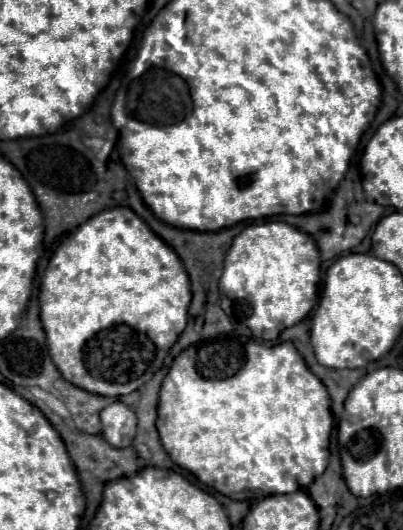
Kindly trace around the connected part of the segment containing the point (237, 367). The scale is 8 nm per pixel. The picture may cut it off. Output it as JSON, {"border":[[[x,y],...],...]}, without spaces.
{"border":[[[216,337],[216,339],[204,341],[204,343],[196,343],[196,345],[188,347],[188,349],[184,349],[174,359],[168,375],[162,381],[156,427],[158,427],[160,441],[162,441],[164,449],[166,449],[166,453],[172,457],[172,461],[176,465],[196,473],[196,477],[204,485],[214,487],[222,495],[228,495],[232,499],[258,501],[258,499],[264,499],[268,495],[293,493],[296,491],[296,487],[307,488],[314,481],[314,477],[324,473],[324,469],[328,465],[328,455],[330,455],[328,443],[330,443],[330,431],[332,431],[332,423],[334,423],[330,405],[332,405],[332,401],[330,401],[330,395],[328,395],[324,383],[306,367],[304,359],[300,357],[300,353],[296,351],[296,347],[290,341],[284,341],[280,345],[268,347],[268,345],[262,345],[262,343],[256,343],[256,341],[248,341],[246,345],[242,345],[240,341],[236,341],[232,337],[224,337],[224,339]]]}

